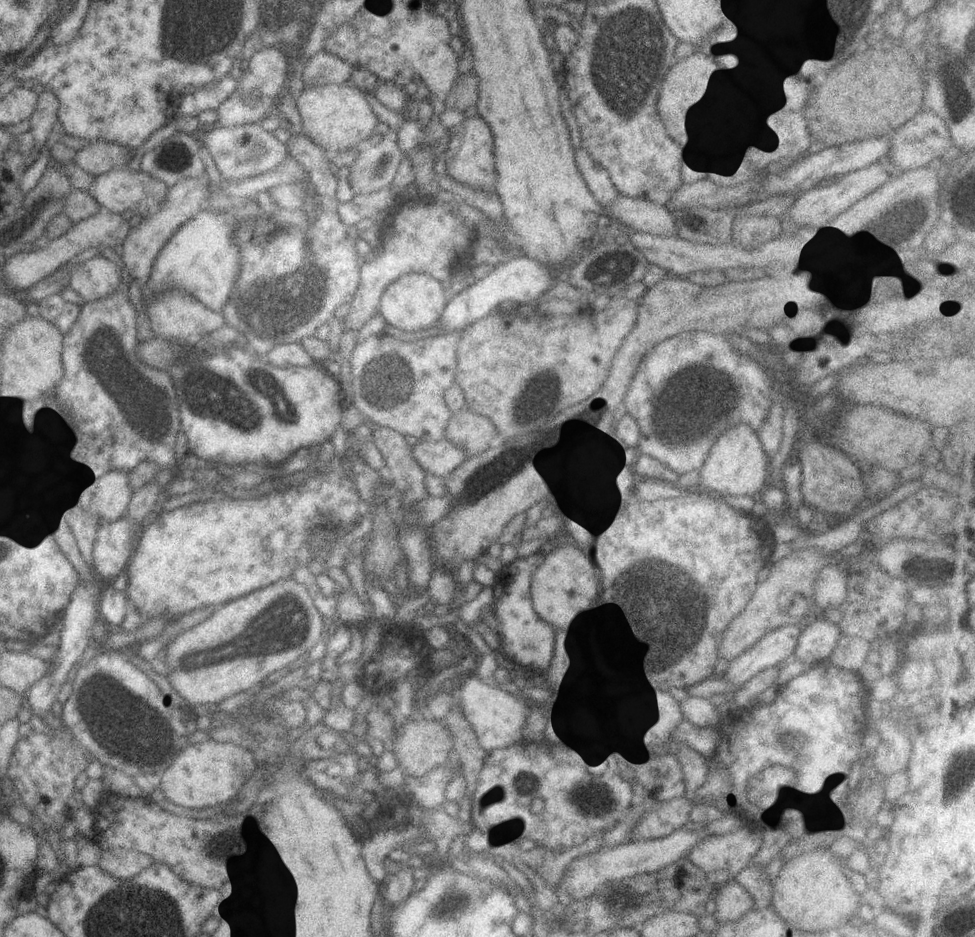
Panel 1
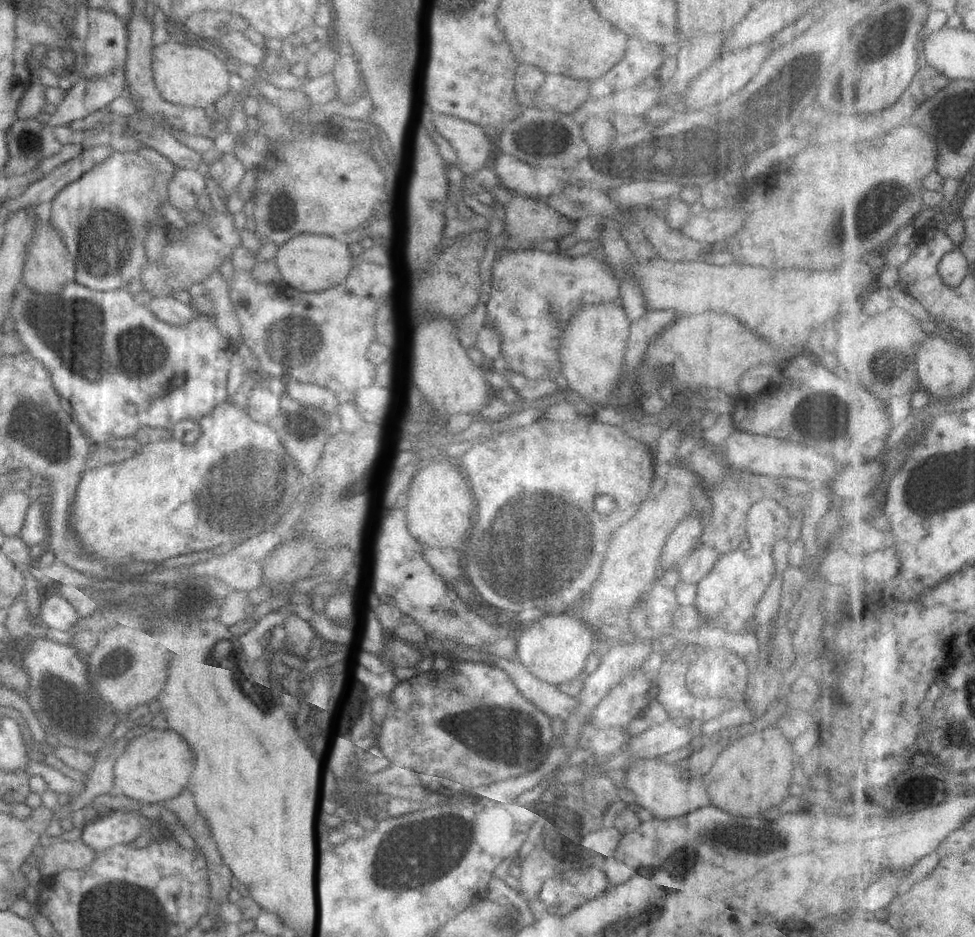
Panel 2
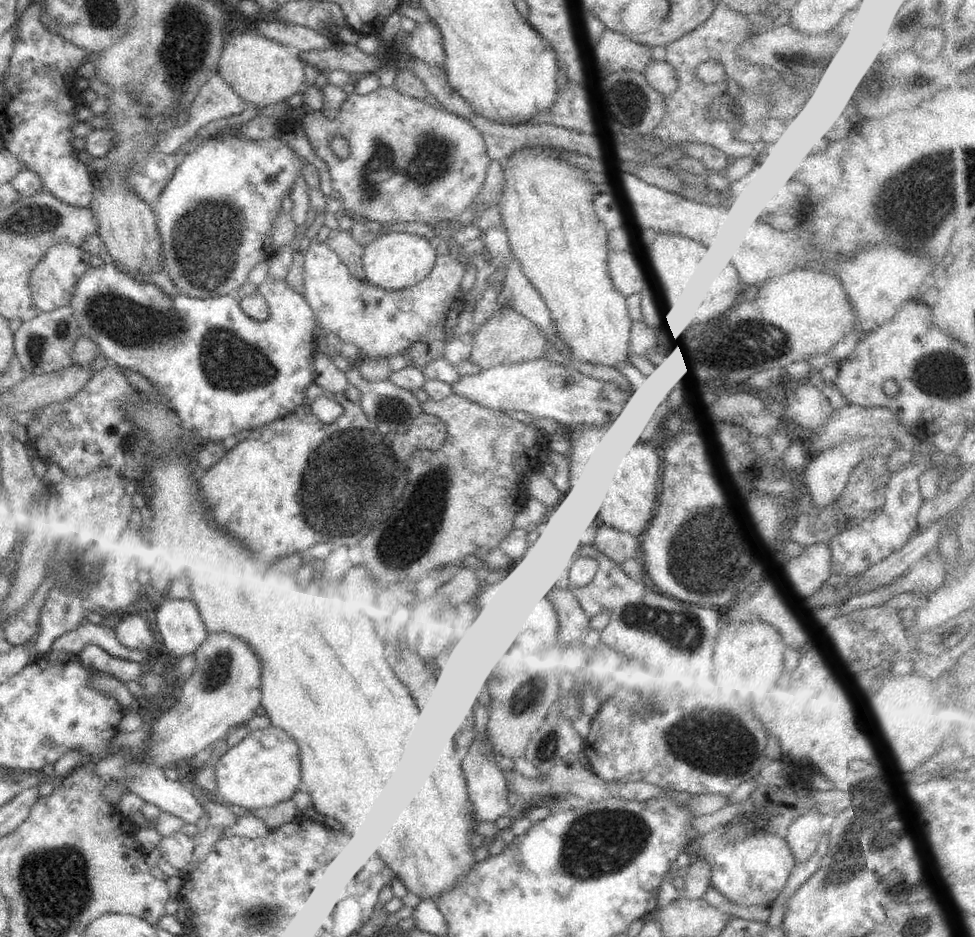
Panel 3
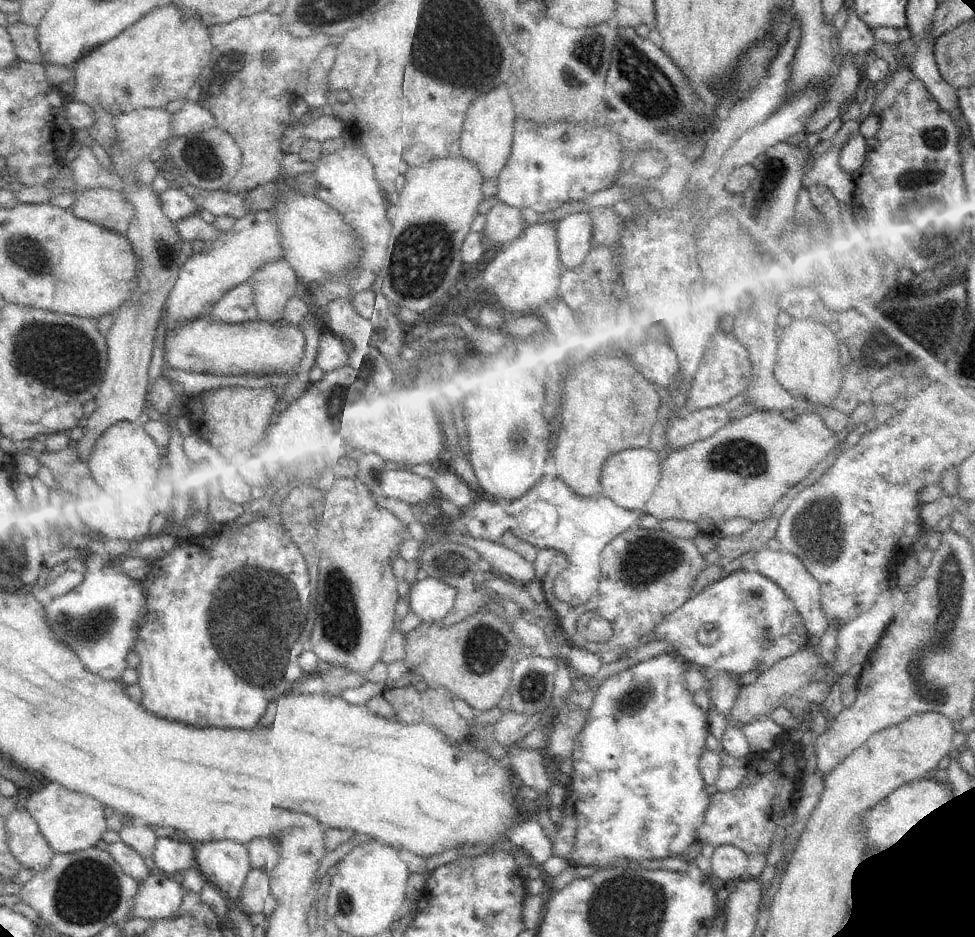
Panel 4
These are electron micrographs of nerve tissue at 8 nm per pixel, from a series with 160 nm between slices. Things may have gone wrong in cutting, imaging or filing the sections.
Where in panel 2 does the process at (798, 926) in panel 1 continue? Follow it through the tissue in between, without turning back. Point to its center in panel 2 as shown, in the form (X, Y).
(754, 775)

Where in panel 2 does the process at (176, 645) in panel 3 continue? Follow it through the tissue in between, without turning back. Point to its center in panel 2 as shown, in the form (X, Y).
(56, 613)

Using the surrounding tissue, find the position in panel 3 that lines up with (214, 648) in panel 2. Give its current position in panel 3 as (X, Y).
(349, 645)

